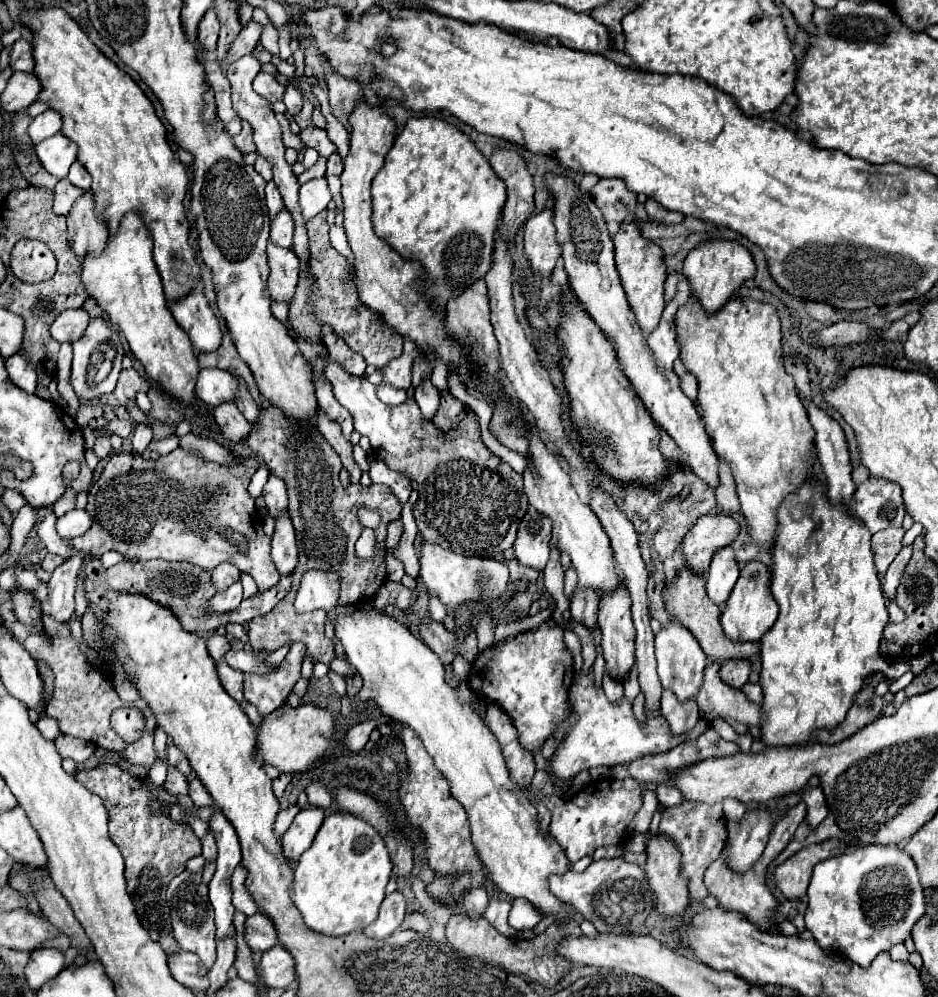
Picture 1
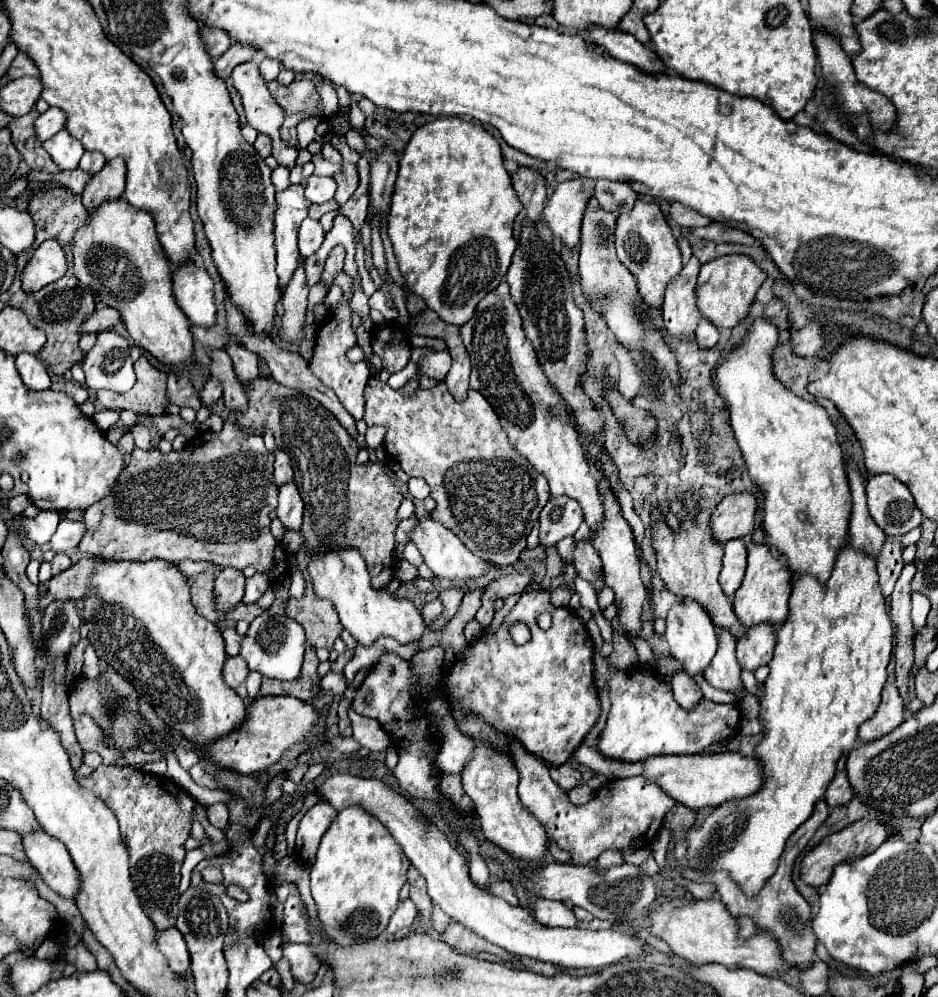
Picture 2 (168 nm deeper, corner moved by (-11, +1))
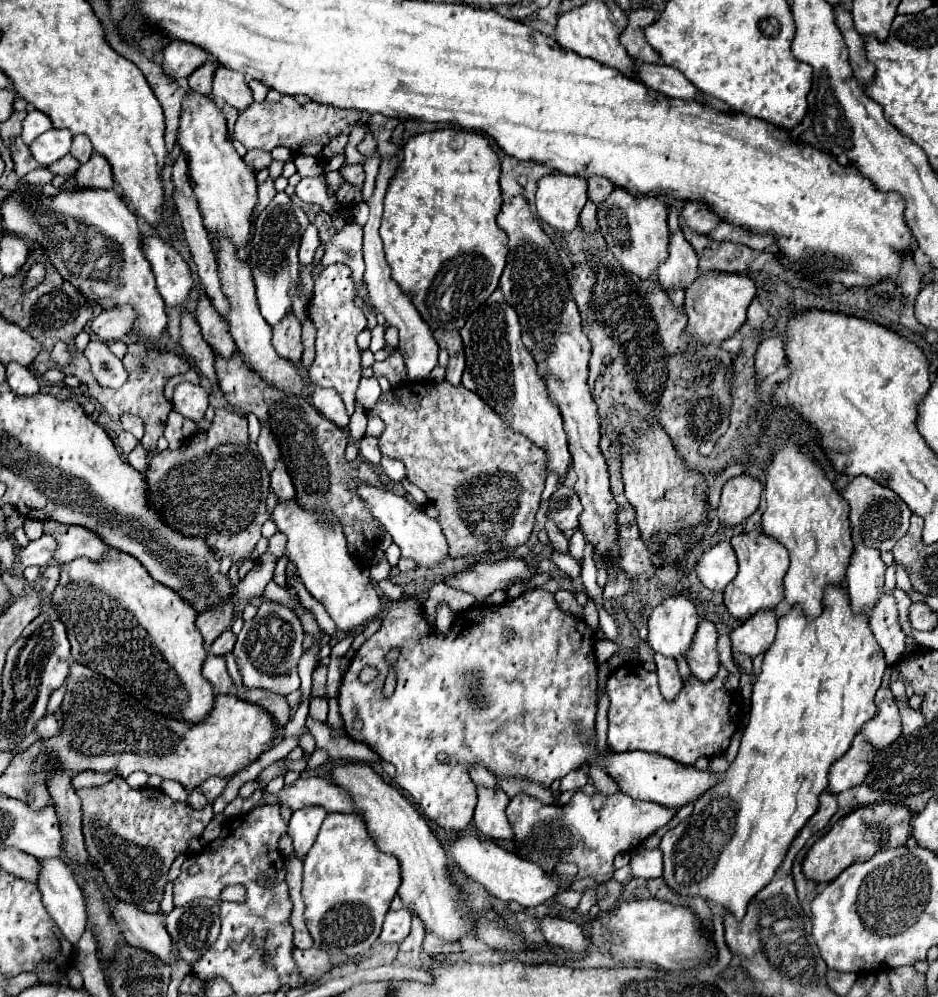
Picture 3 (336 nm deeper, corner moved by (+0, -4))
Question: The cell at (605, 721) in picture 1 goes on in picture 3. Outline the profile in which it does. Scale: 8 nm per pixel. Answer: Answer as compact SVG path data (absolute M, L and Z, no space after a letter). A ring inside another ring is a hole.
M628 662L620 666L608 680L606 684L606 696L610 700L608 708L608 748L610 752L632 752L632 750L642 750L642 752L654 752L662 754L666 758L672 758L680 764L692 766L700 756L720 756L724 754L724 746L728 748L730 738L738 726L738 714L740 714L740 704L734 696L724 692L724 678L728 676L726 668L720 668L718 676L710 684L702 684L694 676L690 676L684 682L684 688L680 692L680 698L668 702L658 694L658 678L654 672L646 672L642 662Z

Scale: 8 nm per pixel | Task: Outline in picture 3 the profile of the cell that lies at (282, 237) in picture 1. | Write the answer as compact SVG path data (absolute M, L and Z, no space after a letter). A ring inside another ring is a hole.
M310 224L310 226L306 228L302 240L300 240L300 250L298 250L298 260L300 260L300 264L306 264L306 266L312 264L312 256L314 256L314 252L316 252L318 244L320 244L318 230Z

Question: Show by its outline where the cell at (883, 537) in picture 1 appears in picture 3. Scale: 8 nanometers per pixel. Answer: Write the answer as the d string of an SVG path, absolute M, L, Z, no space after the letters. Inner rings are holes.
M882 592L870 614L870 628L876 636L876 642L882 646L886 654L886 662L894 666L904 652L904 632L898 624L896 600L892 594Z

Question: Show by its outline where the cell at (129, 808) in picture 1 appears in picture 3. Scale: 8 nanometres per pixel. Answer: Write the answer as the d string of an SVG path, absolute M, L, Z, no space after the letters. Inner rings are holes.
M120 776L104 786L76 790L76 794L82 800L82 814L84 814L82 832L86 838L86 850L98 862L98 866L102 864L100 870L112 894L122 902L136 904L144 912L160 914L160 900L164 896L164 886L168 882L168 870L178 854L186 854L188 840L198 838L206 828L206 824L212 820L214 816L212 806L208 804L204 810L198 812L182 802L170 800L170 796L166 796L160 788L144 786L134 790Z

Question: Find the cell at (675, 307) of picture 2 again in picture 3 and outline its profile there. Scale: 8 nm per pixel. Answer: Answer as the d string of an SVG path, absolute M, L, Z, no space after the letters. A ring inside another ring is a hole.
M680 230L670 238L668 252L668 260L658 268L658 284L666 294L674 290L686 290L698 276L698 258Z

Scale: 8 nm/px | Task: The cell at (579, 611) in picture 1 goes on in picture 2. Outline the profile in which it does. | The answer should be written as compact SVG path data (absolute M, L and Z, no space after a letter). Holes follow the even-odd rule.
M577 541L575 543L575 549L573 549L573 567L577 569L577 573L583 579L587 579L591 583L601 575L601 557L593 549L591 541Z

